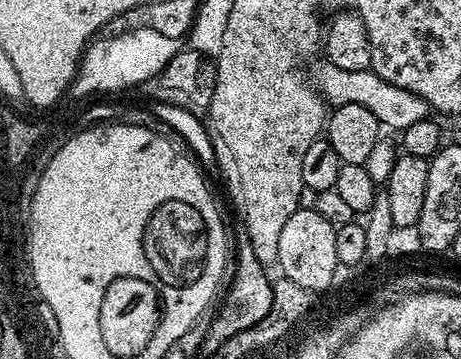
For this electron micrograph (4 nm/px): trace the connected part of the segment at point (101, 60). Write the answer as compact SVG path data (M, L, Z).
M136 29L120 37L95 39L83 51L78 73L68 91L69 97L79 100L83 93L98 91L110 94L112 90L140 86L159 74L183 46L181 39L163 36L152 29Z

